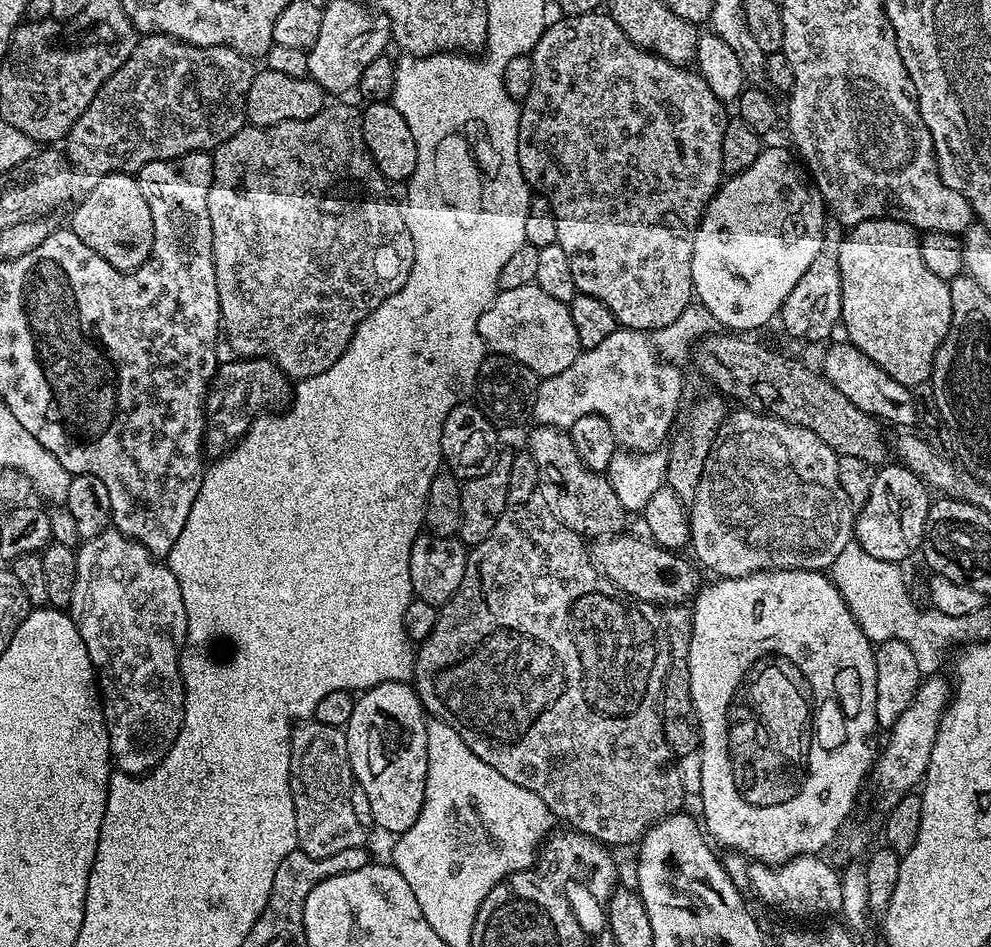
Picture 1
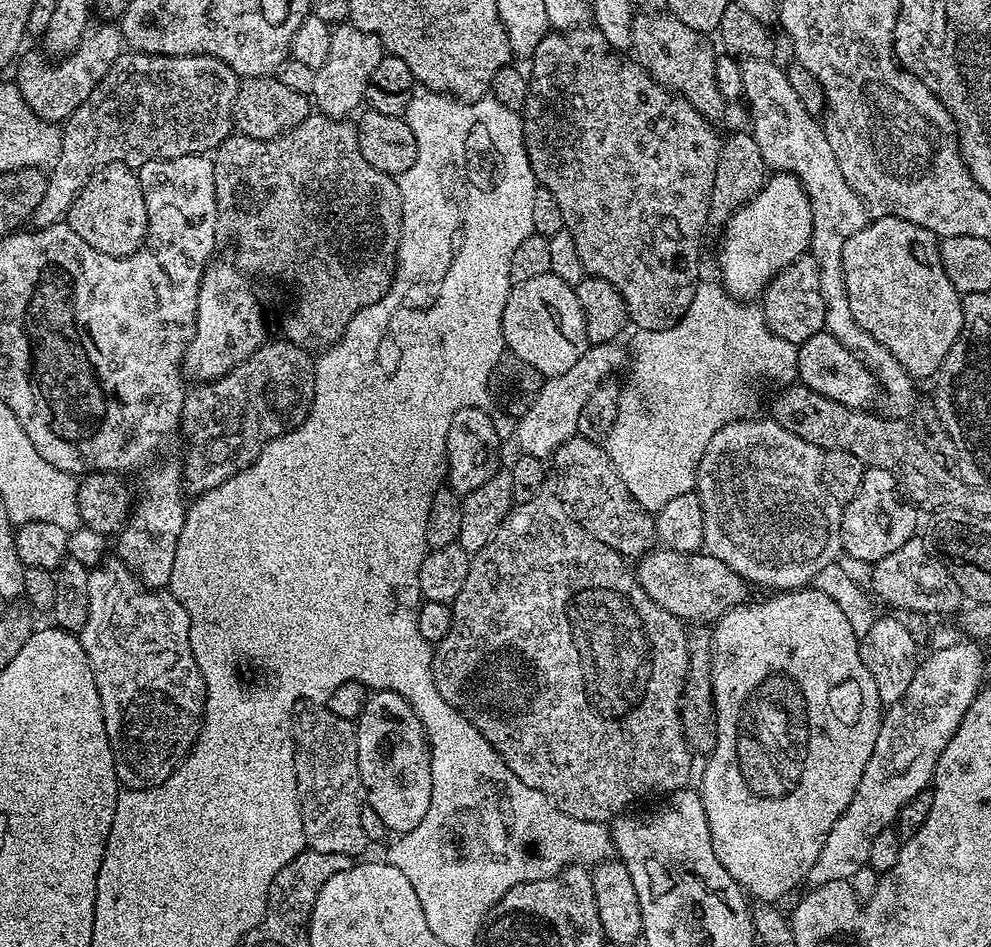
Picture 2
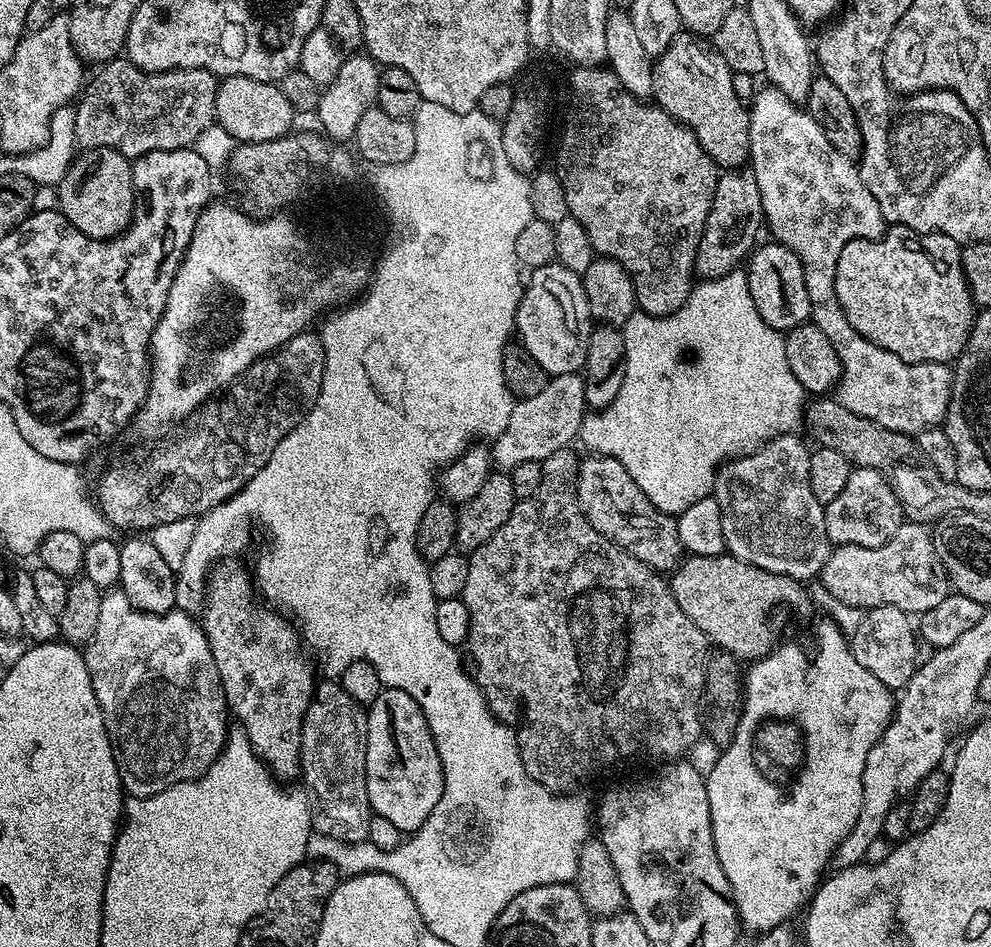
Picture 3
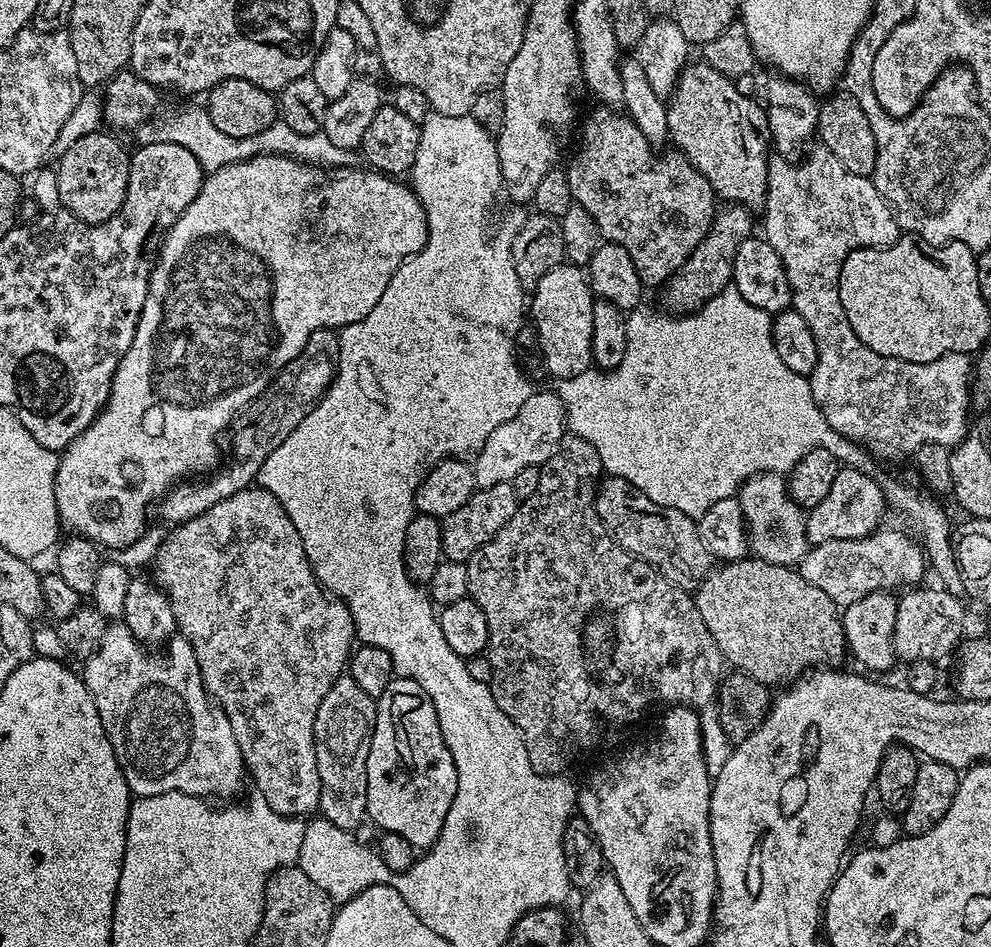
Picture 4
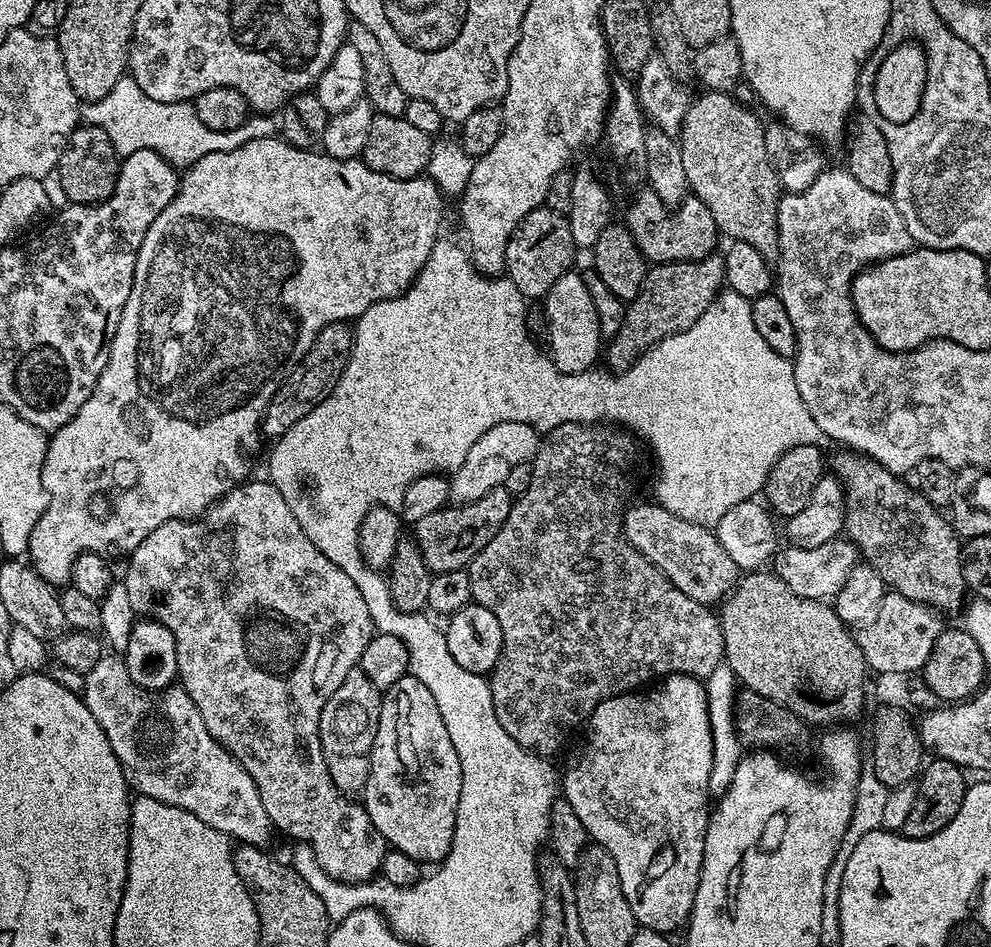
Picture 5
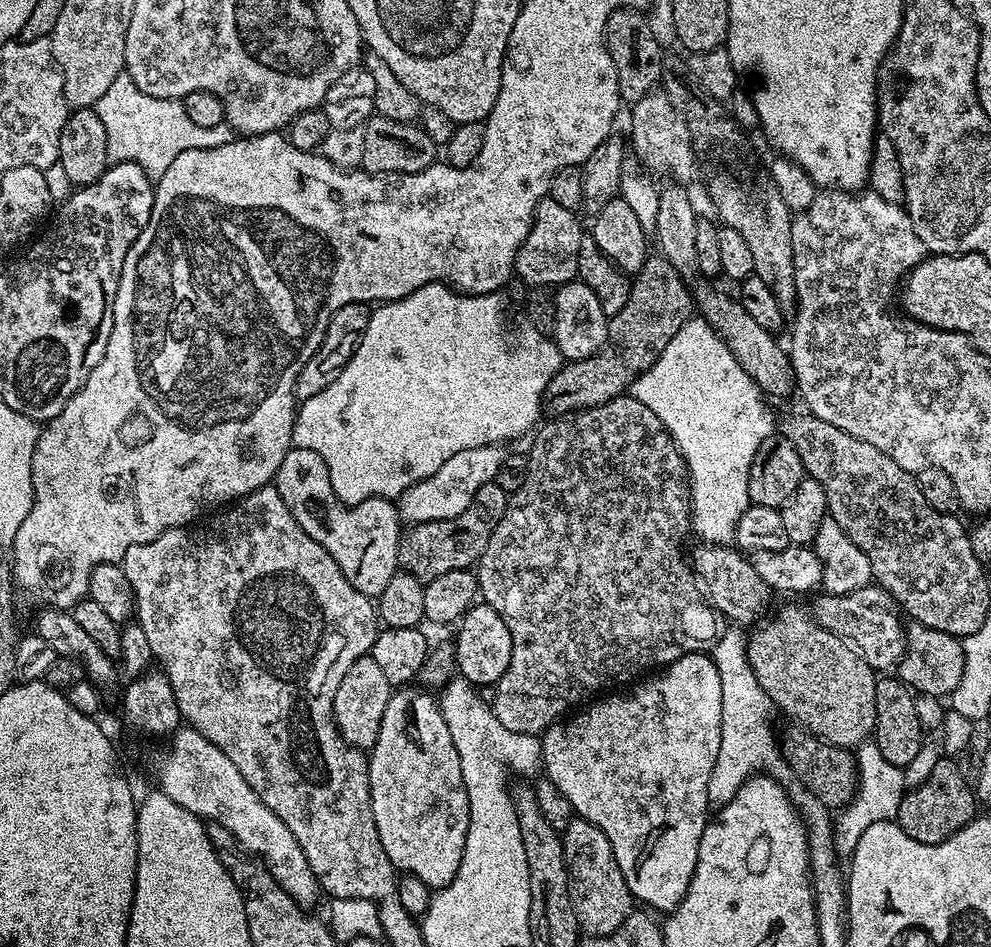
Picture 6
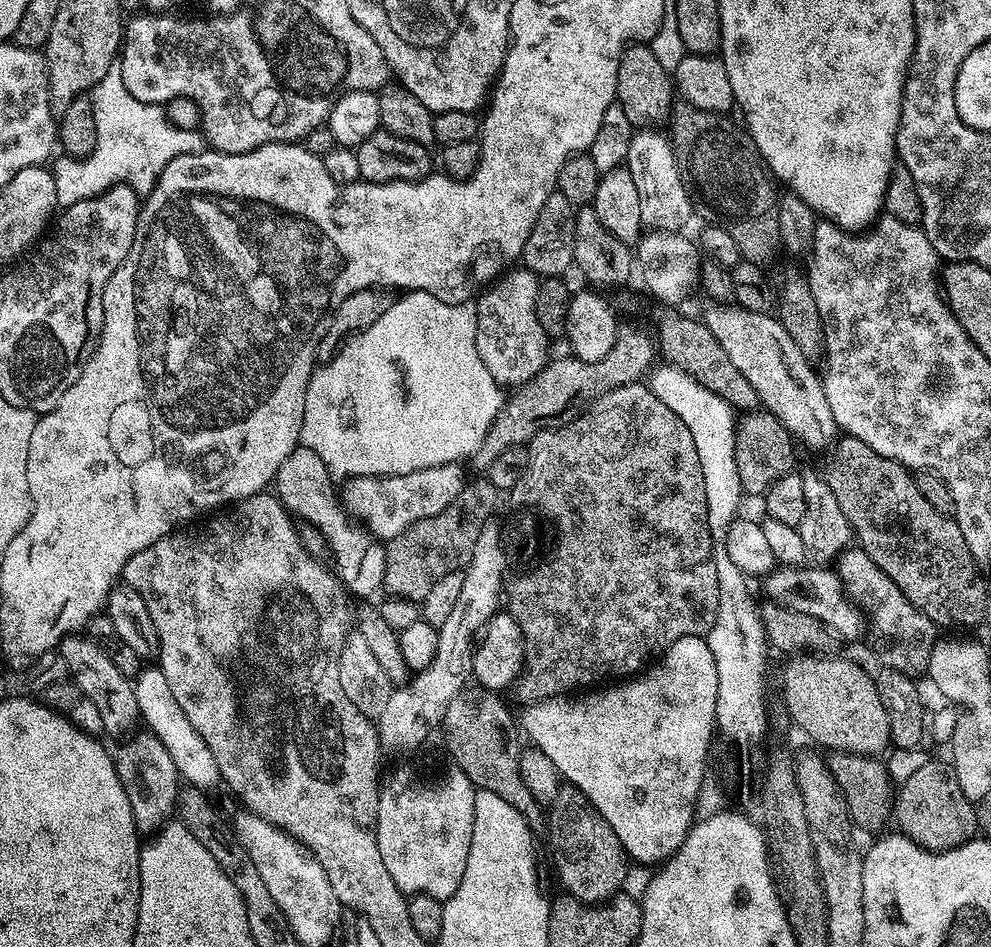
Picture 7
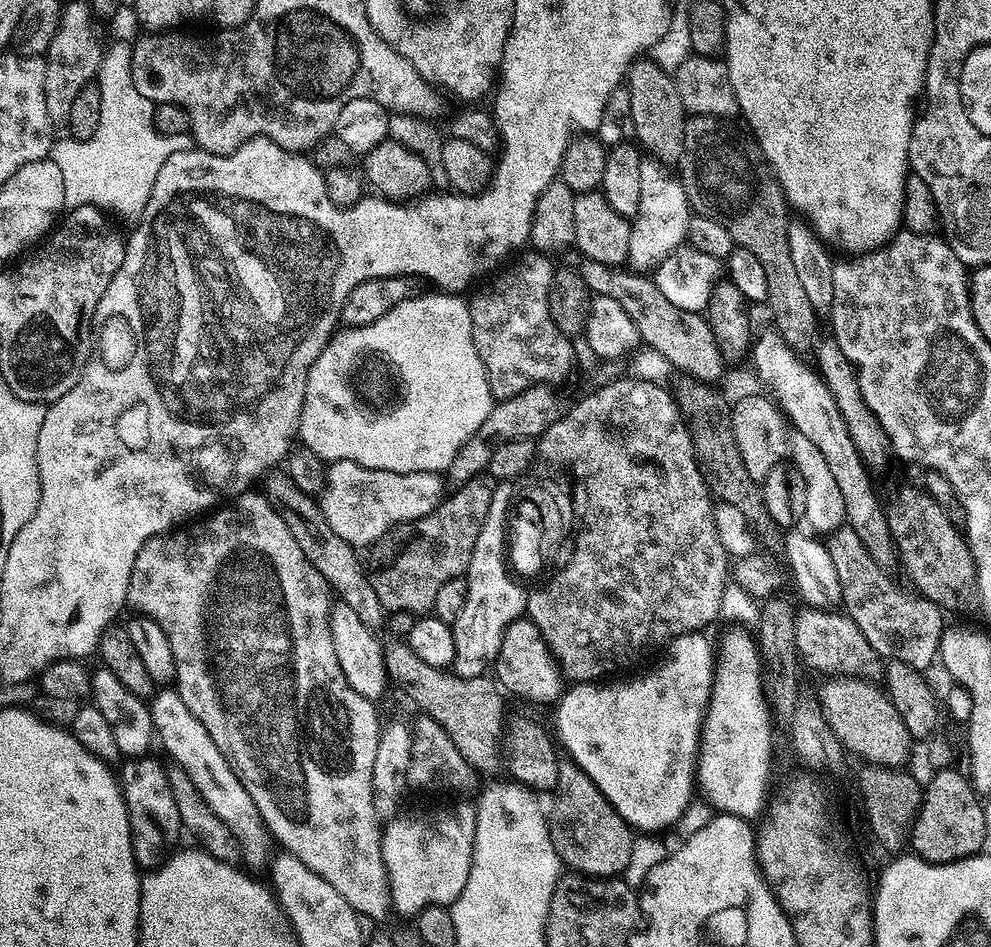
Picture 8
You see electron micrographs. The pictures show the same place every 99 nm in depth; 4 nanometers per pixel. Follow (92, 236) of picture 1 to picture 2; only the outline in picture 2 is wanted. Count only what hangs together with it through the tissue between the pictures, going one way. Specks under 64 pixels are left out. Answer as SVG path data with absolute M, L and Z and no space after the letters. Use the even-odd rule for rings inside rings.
M103 164L94 175L82 186L82 190L74 198L66 217L66 223L94 250L102 250L102 254L111 256L129 256L137 251L144 242L148 229L146 218L146 198L142 194L140 177L137 169L127 168L125 164Z

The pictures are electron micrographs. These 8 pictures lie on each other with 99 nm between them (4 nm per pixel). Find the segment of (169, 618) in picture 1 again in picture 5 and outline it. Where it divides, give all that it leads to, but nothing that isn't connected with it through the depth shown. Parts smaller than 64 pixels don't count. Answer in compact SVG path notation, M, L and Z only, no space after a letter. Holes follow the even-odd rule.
M104 654L94 670L84 675L82 699L106 738L110 738L133 793L186 810L194 818L202 818L206 826L227 832L240 844L264 846L274 836L254 778L206 730L198 706L184 688L144 692L130 678L130 670L119 655Z

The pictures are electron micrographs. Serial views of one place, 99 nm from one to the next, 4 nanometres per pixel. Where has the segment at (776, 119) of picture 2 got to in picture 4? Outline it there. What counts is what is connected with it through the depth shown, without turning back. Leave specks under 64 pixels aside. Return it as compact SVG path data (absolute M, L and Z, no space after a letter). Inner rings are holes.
M823 146L813 147L811 151L799 162L789 162L784 158L769 159L768 189L766 190L766 198L762 209L762 215L764 215L762 235L765 240L770 242L770 246L774 246L775 252L778 253L778 258L782 258L784 269L786 270L786 278L790 282L790 290L792 291L792 307L796 309L798 314L802 314L802 318L806 318L806 326L810 326L810 334L814 334L814 346L818 346L818 362L814 366L810 377L814 402L818 406L818 410L826 418L828 425L835 432L841 432L843 436L847 436L853 442L863 442L868 446L881 444L884 448L893 448L896 452L908 452L908 454L915 453L916 449L924 444L937 444L951 450L968 433L970 381L974 371L973 361L965 353L955 352L954 354L946 354L934 362L922 362L921 364L918 362L906 362L905 360L890 358L870 350L870 346L866 346L862 342L862 338L858 338L858 334L854 334L854 330L850 326L850 318L846 318L846 310L842 310L842 302L840 301L840 267L842 262L854 250L859 248L885 248L888 244L893 244L893 242L900 239L902 229L896 222L896 215L892 213L892 207L884 201L884 197L872 185L869 177L850 174L850 170L846 170L846 166L842 166L842 162L838 162L838 158L834 158L834 154L828 152Z

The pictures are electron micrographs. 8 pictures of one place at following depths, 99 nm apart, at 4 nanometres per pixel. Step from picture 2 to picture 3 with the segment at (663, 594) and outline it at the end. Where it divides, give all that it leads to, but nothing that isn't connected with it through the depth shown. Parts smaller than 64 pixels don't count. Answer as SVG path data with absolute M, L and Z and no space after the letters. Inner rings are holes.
M731 554L689 555L681 559L671 573L670 587L686 618L717 649L730 653L740 662L761 660L768 655L777 647L780 624L791 616L804 616L808 612L808 596L801 581L767 572Z

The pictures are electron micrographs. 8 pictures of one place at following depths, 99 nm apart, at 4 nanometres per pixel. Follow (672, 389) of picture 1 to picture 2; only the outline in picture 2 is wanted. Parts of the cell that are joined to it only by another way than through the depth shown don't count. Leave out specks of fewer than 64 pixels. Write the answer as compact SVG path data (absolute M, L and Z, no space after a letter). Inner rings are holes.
M619 343L594 344L589 346L586 354L566 370L566 374L549 376L544 381L542 390L523 416L519 417L518 423L514 428L515 443L520 443L519 451L525 456L538 456L548 458L555 453L562 442L566 442L571 436L577 435L578 414L582 414L582 405L586 403L586 398L590 398L598 385L604 380L609 379L620 367L625 367L626 352L620 349Z

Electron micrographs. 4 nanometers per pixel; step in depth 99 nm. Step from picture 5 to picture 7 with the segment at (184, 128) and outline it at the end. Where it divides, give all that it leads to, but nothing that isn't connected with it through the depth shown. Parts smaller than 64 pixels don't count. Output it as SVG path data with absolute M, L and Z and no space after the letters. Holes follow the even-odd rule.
M113 66L106 78L94 85L90 99L94 126L98 130L96 149L83 159L60 158L60 161L55 161L54 190L56 203L61 209L74 206L74 202L101 196L107 188L116 184L128 184L137 194L152 192L162 170L166 170L175 156L205 151L203 131L178 130L161 105L147 104L134 98L122 82L119 66Z

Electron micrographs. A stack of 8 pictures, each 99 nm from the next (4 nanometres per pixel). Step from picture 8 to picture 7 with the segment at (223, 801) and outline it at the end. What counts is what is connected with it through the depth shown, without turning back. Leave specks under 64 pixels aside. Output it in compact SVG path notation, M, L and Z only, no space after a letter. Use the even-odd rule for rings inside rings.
M159 666L141 667L139 674L134 678L134 694L138 698L138 710L143 723L149 731L155 733L166 750L170 750L170 758L174 758L174 766L181 777L191 787L210 790L214 784L221 783L218 762L214 762L214 754L210 754L210 746L202 742L202 734L190 726L190 718L182 714L182 706L174 698L170 686L166 683L166 674L162 674Z

